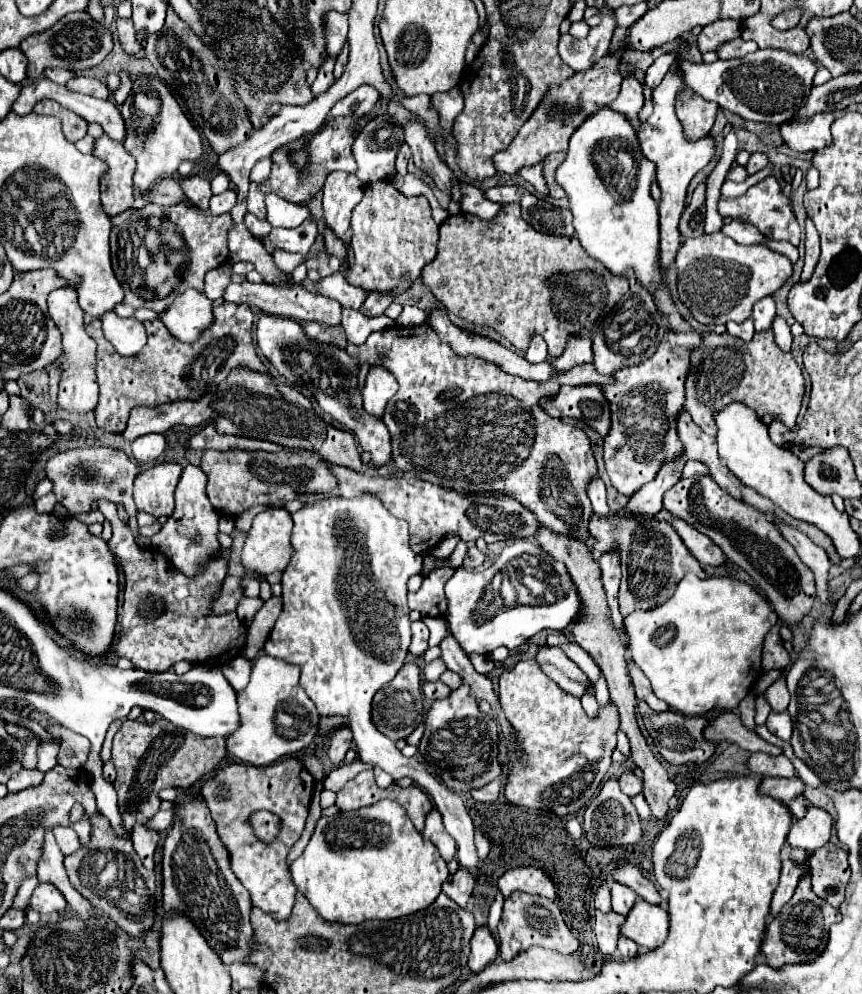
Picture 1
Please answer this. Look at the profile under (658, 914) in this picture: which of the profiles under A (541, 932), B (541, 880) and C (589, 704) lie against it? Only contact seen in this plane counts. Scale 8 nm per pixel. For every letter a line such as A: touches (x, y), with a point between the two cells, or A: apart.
A: apart
B: apart
C: apart

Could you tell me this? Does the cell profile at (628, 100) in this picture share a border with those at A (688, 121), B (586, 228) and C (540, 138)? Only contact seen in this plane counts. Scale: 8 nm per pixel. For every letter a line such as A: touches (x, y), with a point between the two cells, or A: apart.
A: apart
B: touches (621, 115)
C: touches (617, 93)

